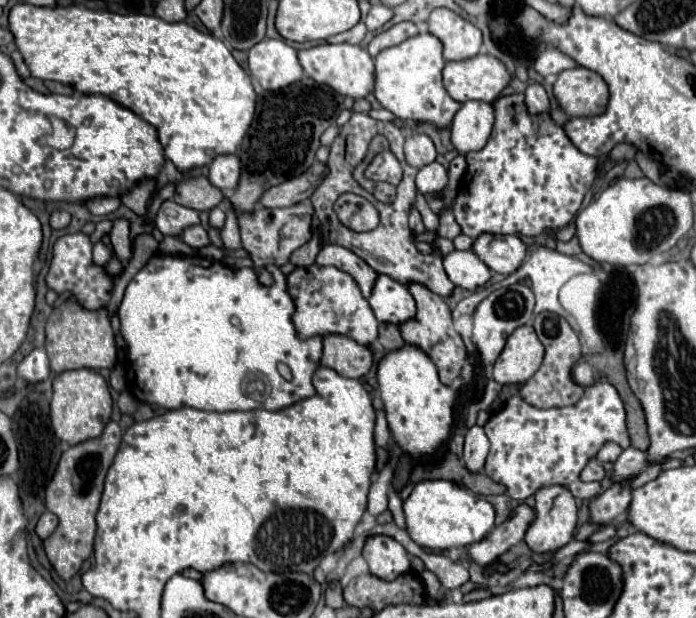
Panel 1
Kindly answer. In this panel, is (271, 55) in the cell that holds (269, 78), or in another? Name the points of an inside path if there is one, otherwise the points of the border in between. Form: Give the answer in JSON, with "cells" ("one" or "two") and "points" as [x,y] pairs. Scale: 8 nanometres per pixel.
{"cells":"one","points":[[270,67]]}

